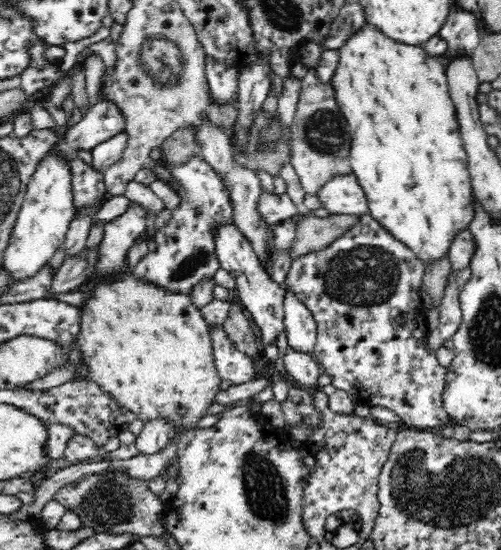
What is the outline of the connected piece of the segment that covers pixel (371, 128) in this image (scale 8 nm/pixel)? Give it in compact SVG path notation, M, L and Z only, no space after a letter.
M364 22L359 28L349 33L347 40L337 49L337 68L332 74L331 86L334 97L342 115L347 122L351 140L351 165L353 173L357 177L358 184L364 189L368 199L370 215L390 234L394 234L398 240L410 246L414 252L425 262L425 265L438 261L442 255L449 255L449 245L452 238L460 230L467 229L468 222L473 216L472 206L472 185L468 172L468 159L461 139L460 125L456 108L449 94L447 73L439 57L429 55L424 51L422 45L404 45L388 35L384 35L380 29L376 29L372 23Z

